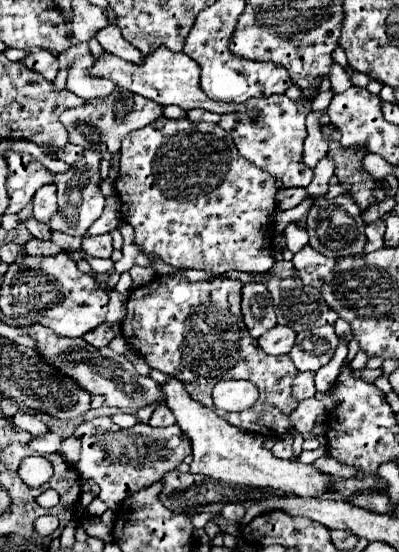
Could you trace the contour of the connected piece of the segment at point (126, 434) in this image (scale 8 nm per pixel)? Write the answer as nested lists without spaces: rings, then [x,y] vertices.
[[[95,418],[83,424],[77,430],[77,436],[83,442],[83,448],[75,468],[83,480],[95,480],[99,484],[99,498],[111,510],[115,510],[127,494],[159,482],[161,476],[175,470],[191,454],[189,438],[177,426],[151,428],[149,424],[135,424],[133,428],[123,430],[113,424],[111,418]]]

